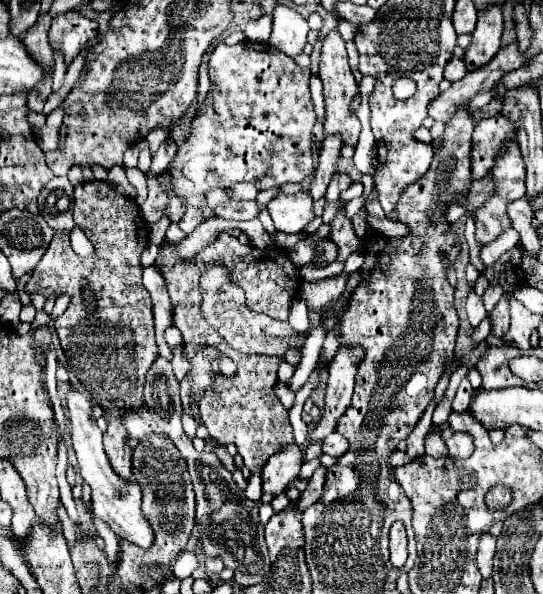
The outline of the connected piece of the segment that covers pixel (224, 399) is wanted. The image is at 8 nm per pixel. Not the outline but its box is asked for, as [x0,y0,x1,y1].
[201,349,293,473]

